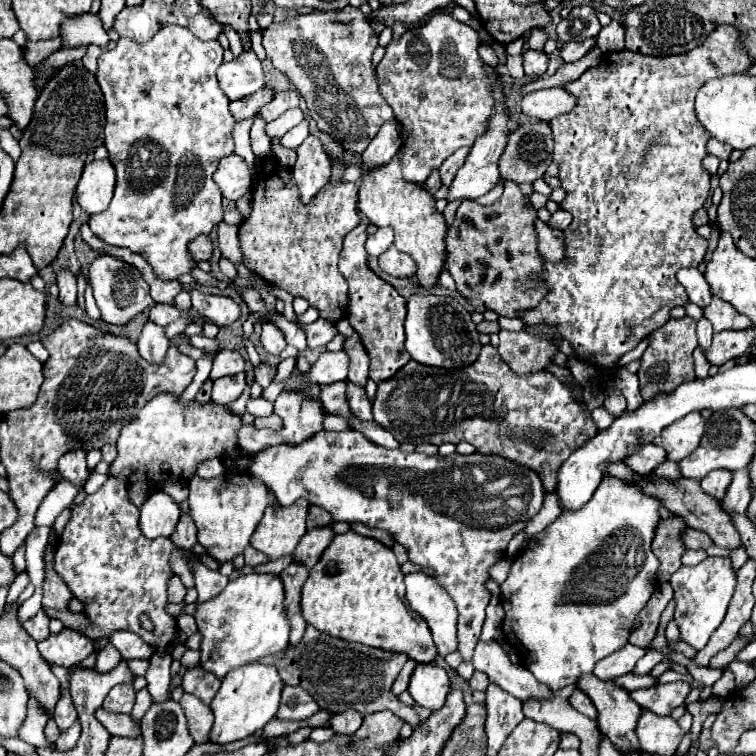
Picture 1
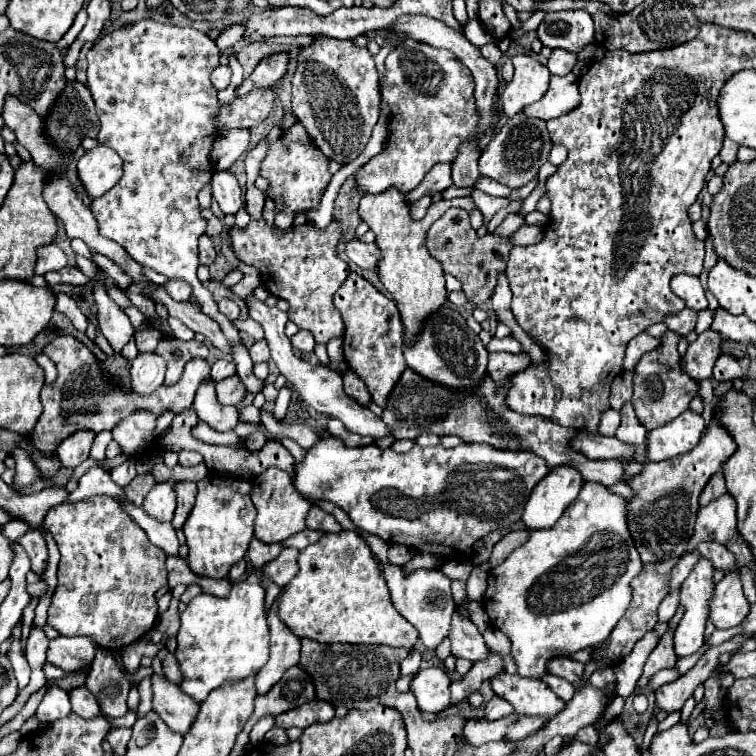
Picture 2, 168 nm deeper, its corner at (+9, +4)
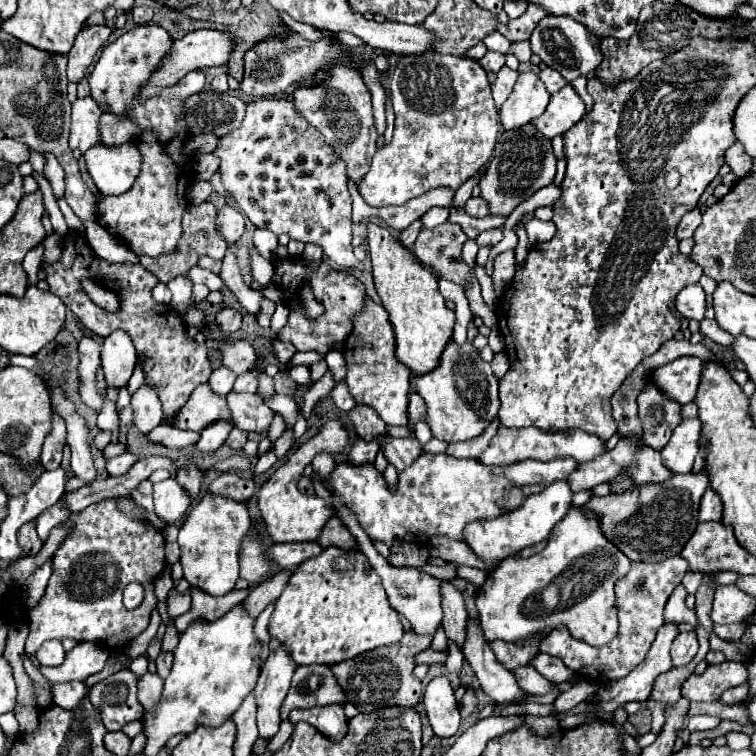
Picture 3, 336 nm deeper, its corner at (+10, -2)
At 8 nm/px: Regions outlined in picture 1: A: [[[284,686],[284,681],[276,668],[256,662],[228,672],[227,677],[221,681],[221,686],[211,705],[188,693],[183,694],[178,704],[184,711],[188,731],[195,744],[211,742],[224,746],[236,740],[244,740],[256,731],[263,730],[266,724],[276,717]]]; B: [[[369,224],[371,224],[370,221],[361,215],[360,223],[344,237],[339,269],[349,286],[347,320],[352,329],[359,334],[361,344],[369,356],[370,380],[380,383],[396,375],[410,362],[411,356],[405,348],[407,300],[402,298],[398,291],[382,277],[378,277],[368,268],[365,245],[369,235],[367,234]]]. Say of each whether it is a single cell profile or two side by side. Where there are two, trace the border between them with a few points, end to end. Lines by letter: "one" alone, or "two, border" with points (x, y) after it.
A: two, border (210, 705), (209, 707), (214, 719), (209, 730), (209, 741)
B: one

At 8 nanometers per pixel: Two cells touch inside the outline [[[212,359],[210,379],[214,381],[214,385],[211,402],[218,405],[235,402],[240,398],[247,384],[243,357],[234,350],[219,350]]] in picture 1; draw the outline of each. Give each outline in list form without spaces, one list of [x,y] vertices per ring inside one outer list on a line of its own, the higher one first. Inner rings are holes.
[[[219,350],[215,356],[212,356],[212,359],[210,379],[213,381],[224,376],[235,376],[245,372],[245,361],[241,354],[234,350]]]
[[[244,373],[224,376],[213,383],[211,402],[218,405],[227,405],[238,400],[247,384]]]

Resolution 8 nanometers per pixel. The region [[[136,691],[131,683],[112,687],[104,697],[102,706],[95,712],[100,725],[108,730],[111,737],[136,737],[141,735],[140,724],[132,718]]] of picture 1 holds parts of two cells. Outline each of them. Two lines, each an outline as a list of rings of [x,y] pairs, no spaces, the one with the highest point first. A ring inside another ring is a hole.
[[[131,683],[118,684],[108,691],[101,707],[104,708],[104,711],[112,713],[131,714],[136,695]]]
[[[100,707],[95,712],[100,725],[108,730],[111,737],[136,737],[141,735],[140,724],[135,723],[131,714],[112,713]]]

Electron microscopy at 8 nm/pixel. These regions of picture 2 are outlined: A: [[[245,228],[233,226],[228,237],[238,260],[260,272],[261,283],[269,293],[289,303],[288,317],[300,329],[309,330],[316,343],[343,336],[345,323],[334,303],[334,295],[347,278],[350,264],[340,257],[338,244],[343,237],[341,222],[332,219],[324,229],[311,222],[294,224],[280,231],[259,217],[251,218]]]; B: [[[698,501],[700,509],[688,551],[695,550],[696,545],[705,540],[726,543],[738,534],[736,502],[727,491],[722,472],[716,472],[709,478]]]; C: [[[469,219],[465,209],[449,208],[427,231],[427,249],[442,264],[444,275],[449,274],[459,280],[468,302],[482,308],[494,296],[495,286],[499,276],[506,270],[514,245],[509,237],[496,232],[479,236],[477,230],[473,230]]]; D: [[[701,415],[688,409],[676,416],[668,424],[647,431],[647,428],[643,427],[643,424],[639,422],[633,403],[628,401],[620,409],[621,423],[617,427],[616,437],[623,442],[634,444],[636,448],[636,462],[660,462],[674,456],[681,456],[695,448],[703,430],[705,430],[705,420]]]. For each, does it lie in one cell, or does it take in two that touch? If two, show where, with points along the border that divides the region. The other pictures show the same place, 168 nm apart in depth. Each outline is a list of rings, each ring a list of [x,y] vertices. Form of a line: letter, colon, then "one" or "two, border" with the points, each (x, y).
A: one
B: two, border (727, 491), (713, 499), (700, 507)
C: one
D: two, border (648, 431), (645, 436), (645, 447), (643, 449), (643, 456), (647, 461)

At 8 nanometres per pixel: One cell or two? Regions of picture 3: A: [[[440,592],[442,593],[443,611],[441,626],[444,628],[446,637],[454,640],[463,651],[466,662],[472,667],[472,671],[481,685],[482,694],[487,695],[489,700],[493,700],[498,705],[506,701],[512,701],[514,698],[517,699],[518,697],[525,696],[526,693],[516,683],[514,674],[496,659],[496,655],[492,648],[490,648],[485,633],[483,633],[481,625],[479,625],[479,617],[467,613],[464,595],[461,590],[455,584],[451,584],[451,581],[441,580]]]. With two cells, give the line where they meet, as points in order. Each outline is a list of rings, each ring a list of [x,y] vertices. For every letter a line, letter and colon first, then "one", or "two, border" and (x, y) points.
A: two, border (469, 615), (466, 618), (465, 637), (461, 647)

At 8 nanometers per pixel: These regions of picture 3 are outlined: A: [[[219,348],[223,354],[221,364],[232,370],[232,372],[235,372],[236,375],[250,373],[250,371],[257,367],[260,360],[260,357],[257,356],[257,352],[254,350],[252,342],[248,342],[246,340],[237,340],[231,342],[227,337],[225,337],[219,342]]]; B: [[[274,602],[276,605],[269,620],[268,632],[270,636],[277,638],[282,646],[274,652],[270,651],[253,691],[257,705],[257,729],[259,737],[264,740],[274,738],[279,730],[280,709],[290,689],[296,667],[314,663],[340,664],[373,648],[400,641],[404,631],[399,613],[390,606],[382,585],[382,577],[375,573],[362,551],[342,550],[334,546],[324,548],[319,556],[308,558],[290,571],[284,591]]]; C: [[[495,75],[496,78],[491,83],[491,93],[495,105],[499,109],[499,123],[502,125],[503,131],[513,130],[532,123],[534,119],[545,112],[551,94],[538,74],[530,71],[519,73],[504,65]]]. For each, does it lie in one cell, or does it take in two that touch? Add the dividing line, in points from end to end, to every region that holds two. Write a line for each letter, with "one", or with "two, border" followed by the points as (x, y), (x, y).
A: one
B: two, border (282, 645), (290, 660), (297, 666)
C: two, border (519, 73), (511, 92), (499, 109)

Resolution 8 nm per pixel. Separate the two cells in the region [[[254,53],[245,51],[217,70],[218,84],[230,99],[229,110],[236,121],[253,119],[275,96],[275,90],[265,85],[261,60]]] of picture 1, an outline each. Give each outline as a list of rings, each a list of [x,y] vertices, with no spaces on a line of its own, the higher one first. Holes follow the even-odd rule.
[[[252,50],[245,51],[218,67],[218,84],[230,101],[243,100],[246,96],[264,88],[261,60],[254,53]]]
[[[265,85],[261,90],[246,96],[243,100],[230,101],[229,110],[236,121],[253,119],[259,113],[260,108],[271,102],[275,96],[275,90]]]

